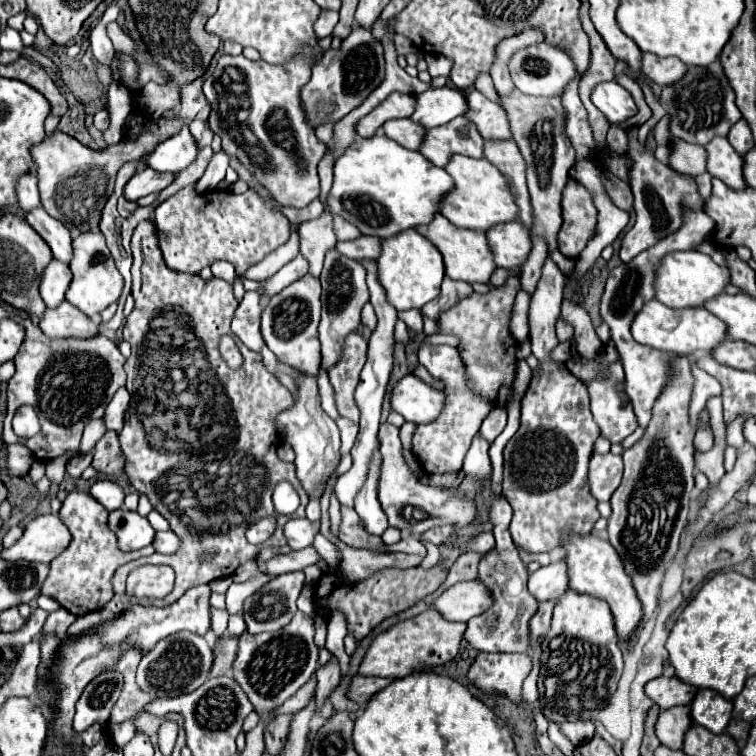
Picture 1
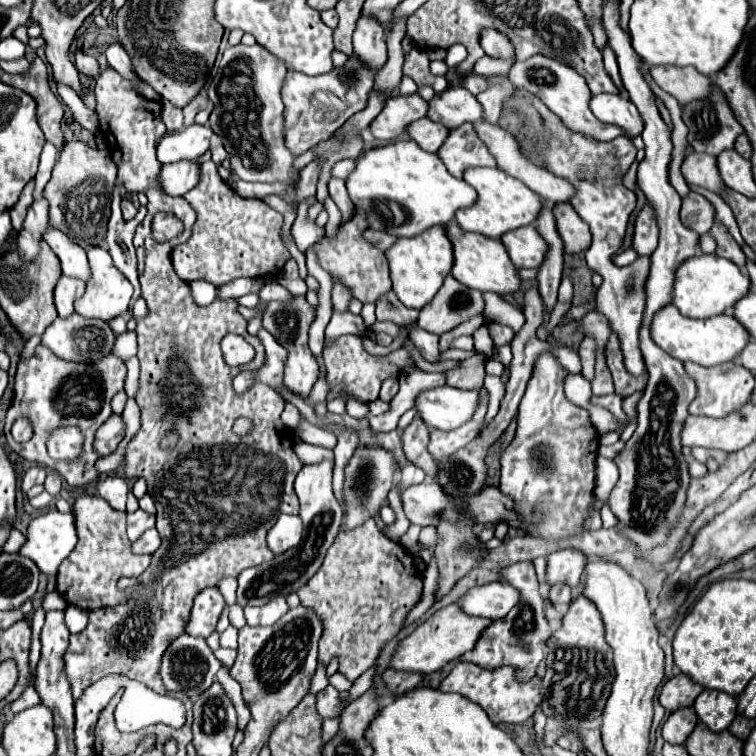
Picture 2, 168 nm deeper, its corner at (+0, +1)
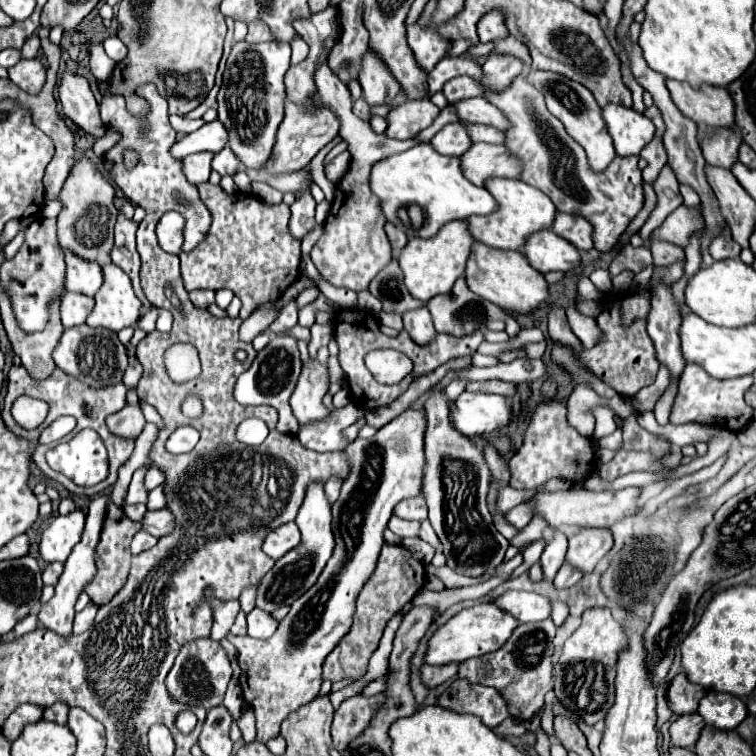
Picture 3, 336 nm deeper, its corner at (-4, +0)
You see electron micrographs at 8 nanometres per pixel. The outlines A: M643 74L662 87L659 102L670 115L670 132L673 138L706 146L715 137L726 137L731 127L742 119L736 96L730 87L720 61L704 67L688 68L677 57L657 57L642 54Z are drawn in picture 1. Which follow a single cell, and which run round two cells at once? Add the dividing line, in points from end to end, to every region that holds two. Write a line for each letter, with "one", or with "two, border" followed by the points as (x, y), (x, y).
A: two, border (688, 68), (679, 80), (662, 88)

